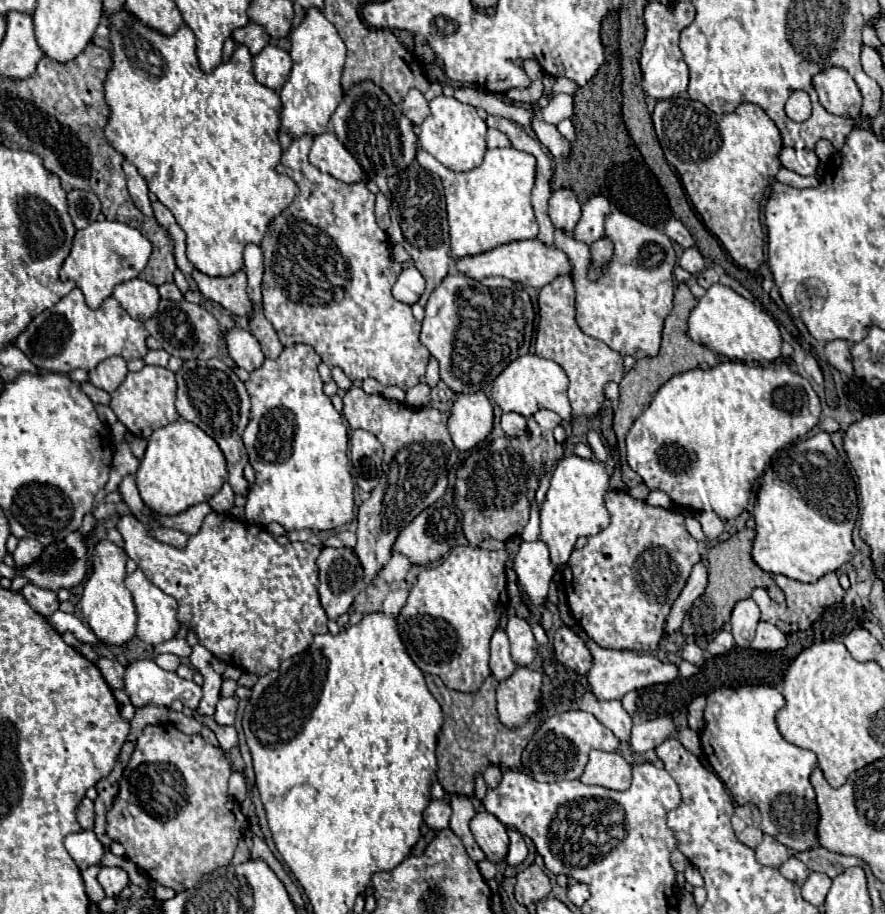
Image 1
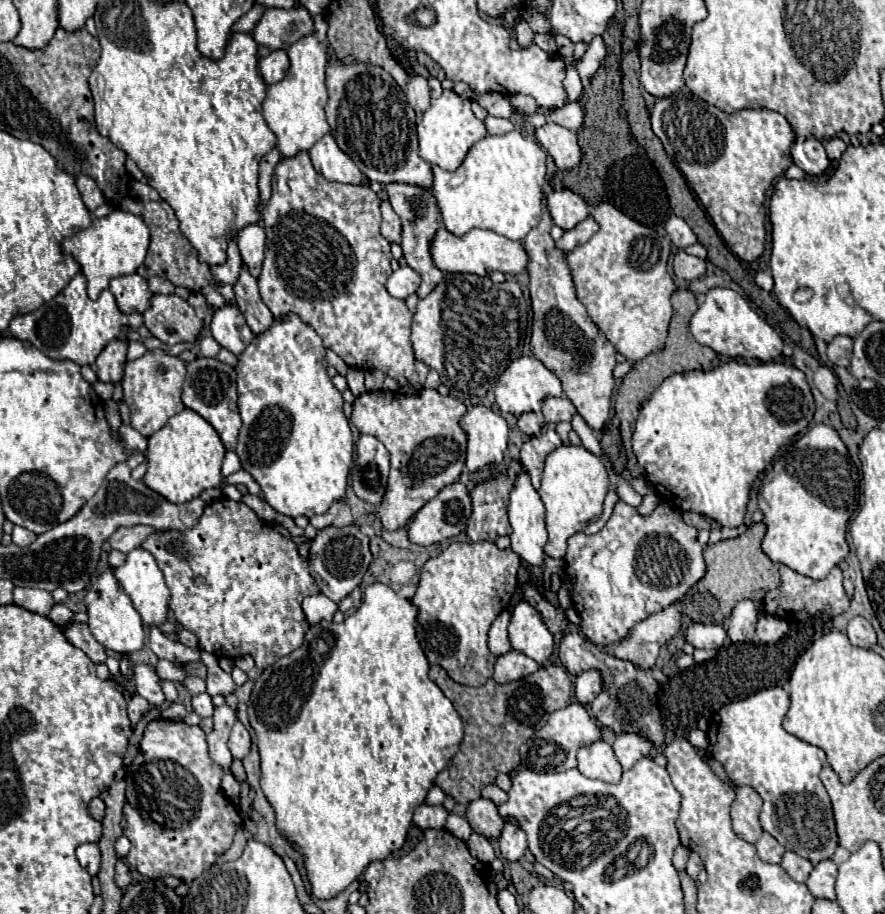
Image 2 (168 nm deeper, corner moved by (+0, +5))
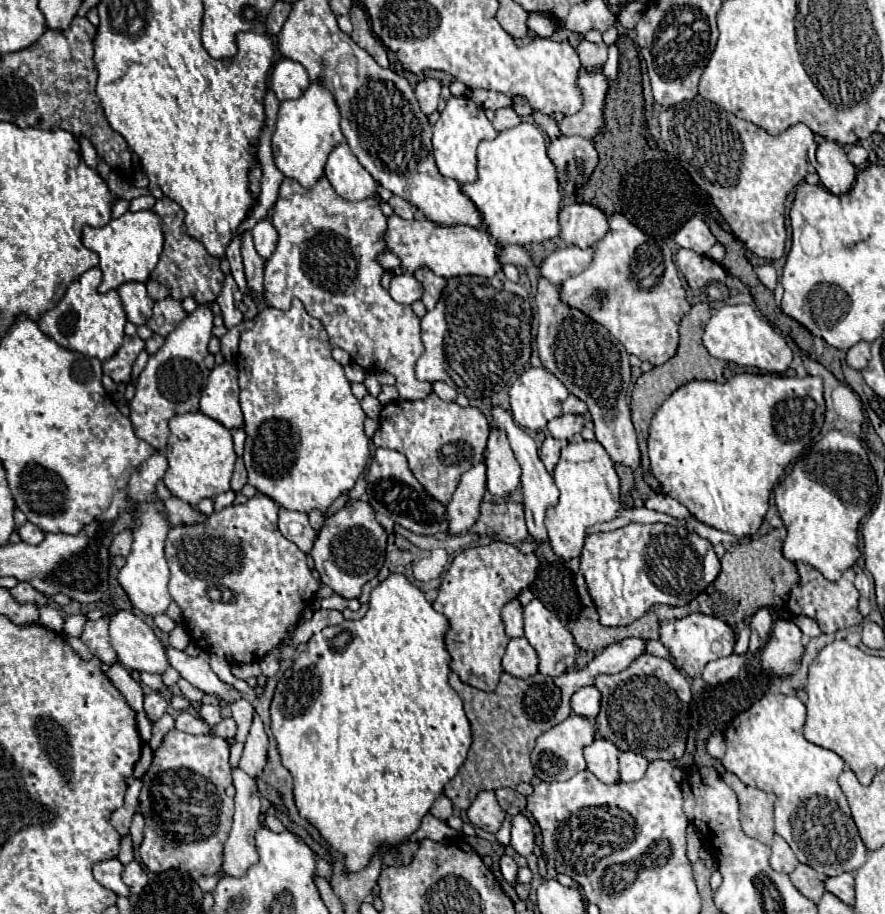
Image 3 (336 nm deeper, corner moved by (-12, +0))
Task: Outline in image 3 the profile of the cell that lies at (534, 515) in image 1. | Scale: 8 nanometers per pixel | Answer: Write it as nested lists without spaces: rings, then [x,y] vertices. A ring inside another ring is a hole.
[[[546,437],[542,449],[540,449],[540,459],[544,461],[546,469],[552,473],[554,467],[558,465],[558,459],[560,459],[560,449],[566,445],[566,441],[560,441],[560,439],[554,439],[554,437]]]

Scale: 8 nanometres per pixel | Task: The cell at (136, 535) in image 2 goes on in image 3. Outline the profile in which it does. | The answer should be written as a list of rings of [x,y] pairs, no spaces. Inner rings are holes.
[[[120,531],[120,533],[112,539],[112,543],[110,543],[110,553],[112,553],[112,555],[122,555],[122,557],[126,557],[130,547],[132,547],[132,535],[130,535],[128,531]]]

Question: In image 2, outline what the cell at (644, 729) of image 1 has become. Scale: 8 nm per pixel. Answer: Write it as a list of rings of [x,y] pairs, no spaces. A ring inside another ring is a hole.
[[[622,732],[614,742],[614,752],[624,770],[628,770],[636,760],[648,756],[652,750],[652,742],[640,736],[638,732]]]

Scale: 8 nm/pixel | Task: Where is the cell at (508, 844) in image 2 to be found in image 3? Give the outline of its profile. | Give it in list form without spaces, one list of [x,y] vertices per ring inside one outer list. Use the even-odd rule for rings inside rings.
[[[522,813],[512,817],[510,845],[522,857],[528,857],[534,851],[534,829],[532,829],[532,823],[528,821],[528,817],[524,817]]]

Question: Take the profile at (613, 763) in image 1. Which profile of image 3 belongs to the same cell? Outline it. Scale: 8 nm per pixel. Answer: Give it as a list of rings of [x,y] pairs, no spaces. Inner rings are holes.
[[[598,735],[592,745],[584,747],[584,759],[586,759],[588,771],[592,771],[604,783],[618,781],[618,755],[620,755],[620,749]]]

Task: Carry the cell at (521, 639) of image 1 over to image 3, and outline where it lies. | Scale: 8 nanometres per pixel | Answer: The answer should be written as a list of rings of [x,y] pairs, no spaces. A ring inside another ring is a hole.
[[[532,599],[524,607],[524,635],[538,653],[538,671],[542,675],[558,677],[558,675],[562,675],[566,669],[570,669],[574,665],[574,661],[576,661],[576,643],[574,643],[572,633],[538,599]]]

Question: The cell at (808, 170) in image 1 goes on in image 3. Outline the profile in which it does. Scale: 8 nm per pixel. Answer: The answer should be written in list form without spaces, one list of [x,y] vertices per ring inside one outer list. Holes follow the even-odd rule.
[[[834,141],[820,143],[816,151],[816,159],[818,159],[816,171],[820,175],[820,183],[830,193],[842,195],[852,187],[856,177],[856,167],[848,161],[842,145]]]

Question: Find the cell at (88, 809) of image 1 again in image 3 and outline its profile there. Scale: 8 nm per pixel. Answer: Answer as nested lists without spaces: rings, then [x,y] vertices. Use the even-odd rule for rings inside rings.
[[[126,793],[124,805],[120,809],[116,809],[110,817],[110,823],[114,825],[114,829],[120,835],[128,835],[130,821],[132,821],[132,815],[136,813],[136,809],[138,809],[138,793]]]

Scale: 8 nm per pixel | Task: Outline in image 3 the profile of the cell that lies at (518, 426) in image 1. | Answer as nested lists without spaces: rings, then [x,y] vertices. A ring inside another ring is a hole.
[[[562,415],[554,421],[548,423],[548,431],[552,433],[552,437],[556,439],[574,439],[580,435],[580,431],[584,429],[588,417],[586,415]]]

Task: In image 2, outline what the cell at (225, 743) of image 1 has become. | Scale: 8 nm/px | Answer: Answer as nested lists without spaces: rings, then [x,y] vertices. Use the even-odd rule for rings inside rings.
[[[236,722],[234,728],[232,728],[232,732],[230,732],[228,748],[230,748],[232,756],[234,756],[234,758],[240,758],[240,760],[242,760],[242,758],[248,754],[248,750],[250,750],[250,734],[248,734],[248,730],[246,730],[240,722]]]

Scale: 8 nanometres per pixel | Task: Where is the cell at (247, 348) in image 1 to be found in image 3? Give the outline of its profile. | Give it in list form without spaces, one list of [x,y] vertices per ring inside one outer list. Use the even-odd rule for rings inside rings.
[[[226,275],[224,281],[222,281],[222,291],[216,297],[216,303],[220,305],[220,311],[222,311],[226,327],[234,327],[234,325],[242,323],[242,313],[238,309],[240,301],[242,301],[242,293],[240,293],[234,277]]]

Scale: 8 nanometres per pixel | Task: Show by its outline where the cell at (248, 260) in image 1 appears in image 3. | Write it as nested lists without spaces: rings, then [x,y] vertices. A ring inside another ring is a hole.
[[[260,219],[256,223],[256,227],[252,229],[252,237],[254,237],[254,245],[256,245],[256,251],[260,253],[260,257],[268,259],[276,249],[278,233],[276,233],[274,225],[268,219]]]

